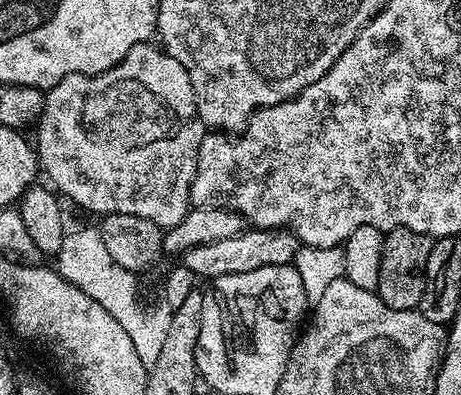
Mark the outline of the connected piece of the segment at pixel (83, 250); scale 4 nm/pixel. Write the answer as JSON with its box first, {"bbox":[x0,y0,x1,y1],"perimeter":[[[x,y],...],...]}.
{"bbox":[56,226,173,369],"perimeter":[[[97,226],[76,231],[69,230],[60,245],[56,261],[58,261],[56,268],[61,277],[68,279],[90,299],[100,303],[100,307],[104,307],[124,327],[124,331],[132,340],[136,355],[140,356],[140,361],[147,369],[154,366],[162,345],[165,344],[165,338],[169,334],[173,310],[165,302],[156,301],[156,304],[144,311],[137,294],[137,276],[127,268],[121,267],[120,263],[109,254],[101,230]]]}

